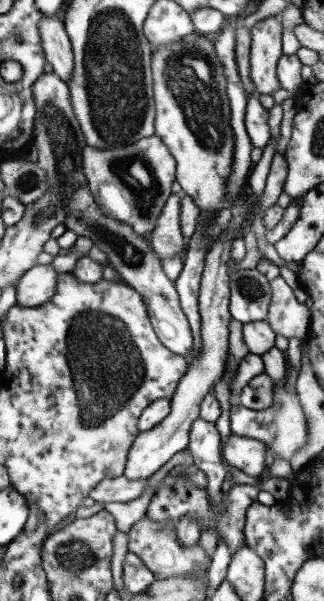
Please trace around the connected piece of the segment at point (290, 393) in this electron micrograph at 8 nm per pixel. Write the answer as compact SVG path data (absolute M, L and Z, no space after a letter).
M289 371L282 375L281 385L272 383L272 404L262 410L251 410L243 407L241 402L230 406L230 432L233 435L256 439L269 446L273 458L283 458L290 461L290 457L304 444L306 440L306 423L298 404L296 387L289 387L287 378Z

